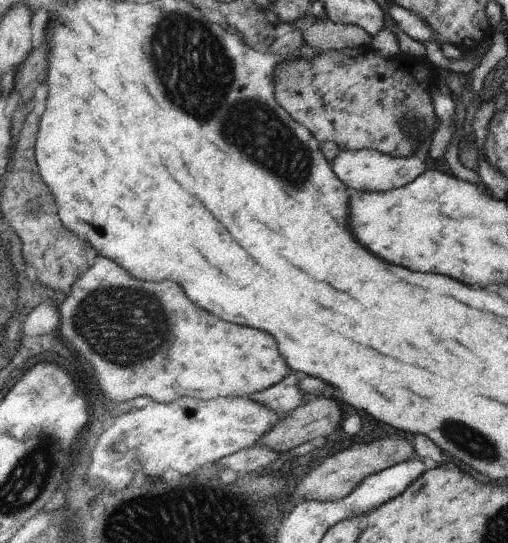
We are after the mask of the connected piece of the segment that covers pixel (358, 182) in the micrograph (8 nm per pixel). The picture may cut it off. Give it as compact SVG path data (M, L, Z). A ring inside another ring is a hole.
M422 145L416 154L409 157L393 157L378 150L362 149L359 151L341 150L334 156L330 166L334 174L349 188L356 190L382 190L386 192L403 186L416 180L426 170L426 159L429 158L428 145Z

